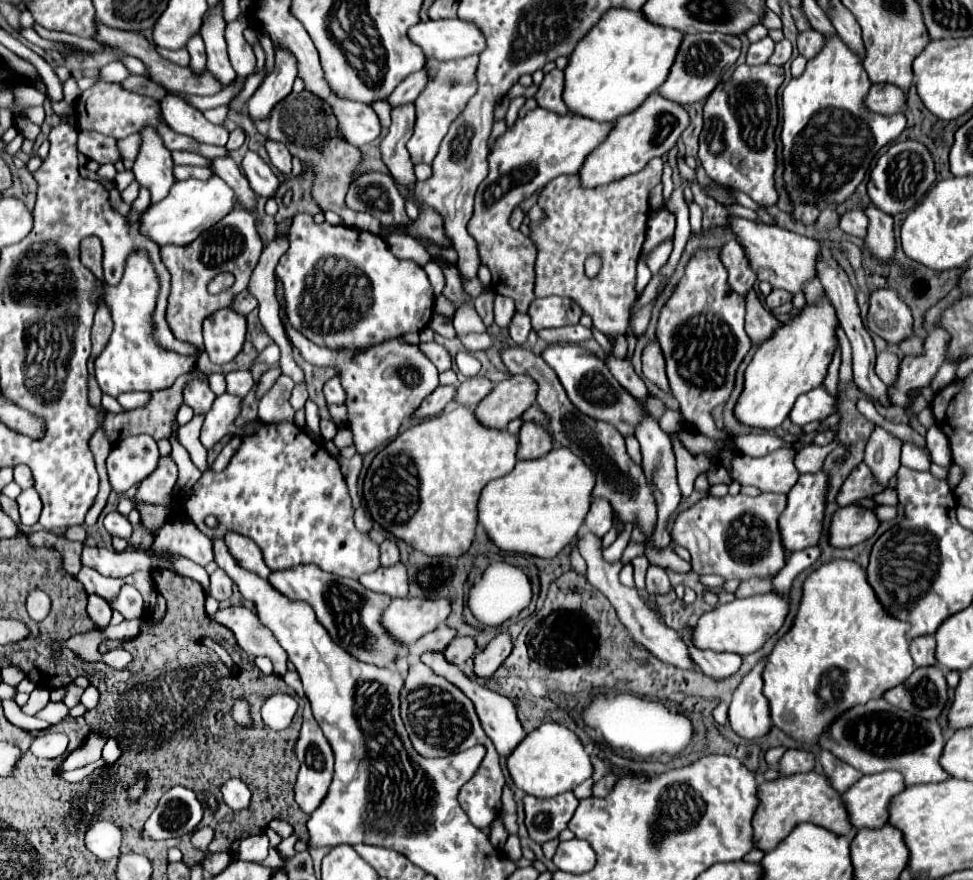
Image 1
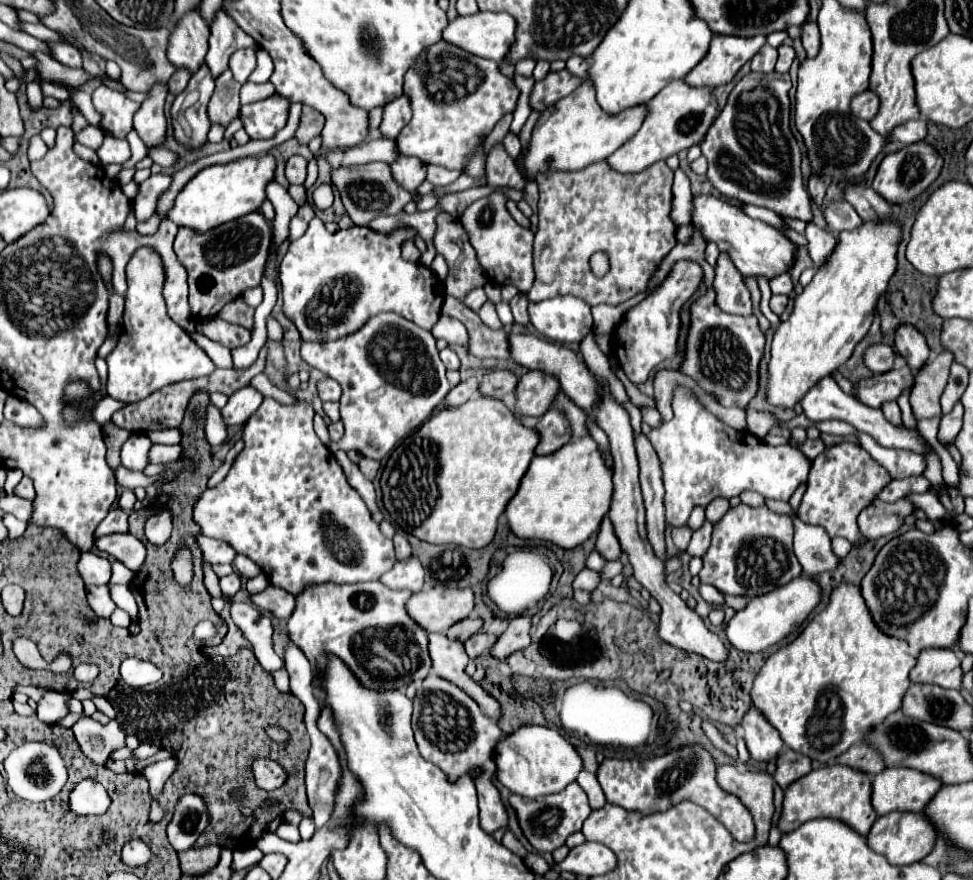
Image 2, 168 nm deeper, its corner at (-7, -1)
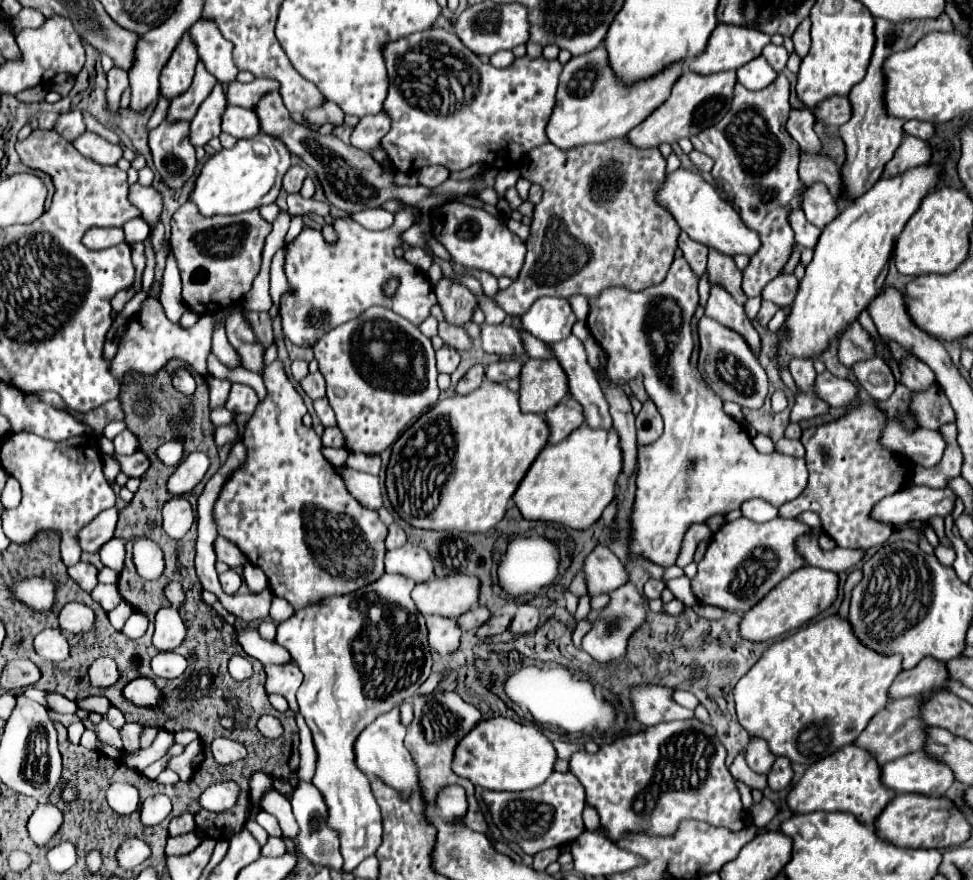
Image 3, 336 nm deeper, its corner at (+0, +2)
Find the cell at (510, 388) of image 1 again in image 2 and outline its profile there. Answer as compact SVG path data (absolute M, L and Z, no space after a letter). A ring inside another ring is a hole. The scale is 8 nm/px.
M538 369L524 373L516 387L516 413L542 417L554 403L558 391L560 391L558 377L542 373Z

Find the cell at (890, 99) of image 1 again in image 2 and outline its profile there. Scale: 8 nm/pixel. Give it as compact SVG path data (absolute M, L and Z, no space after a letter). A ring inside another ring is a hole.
M862 91L858 95L854 95L852 103L850 103L850 111L852 115L870 121L874 117L874 113L878 111L878 97L872 91Z

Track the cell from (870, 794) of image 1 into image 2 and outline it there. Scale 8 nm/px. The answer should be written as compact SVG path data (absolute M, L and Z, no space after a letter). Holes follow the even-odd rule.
M888 767L874 777L872 783L872 805L878 815L892 811L922 811L930 799L938 793L944 783L932 775L922 775L920 771L910 771L910 767Z

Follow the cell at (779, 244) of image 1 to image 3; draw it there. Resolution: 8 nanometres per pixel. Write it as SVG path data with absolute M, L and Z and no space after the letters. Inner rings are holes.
M679 168L673 174L667 174L665 184L657 192L657 200L673 214L681 230L685 230L695 242L701 242L707 248L713 248L727 256L737 256L737 254L753 256L761 248L759 234L749 226L745 226L739 212L697 172Z

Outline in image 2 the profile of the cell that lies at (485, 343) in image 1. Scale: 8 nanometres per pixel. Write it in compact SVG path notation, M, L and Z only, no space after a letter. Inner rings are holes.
M442 315L438 323L432 329L432 335L436 339L444 339L448 345L468 345L468 333L466 327L458 319L450 319L448 315Z

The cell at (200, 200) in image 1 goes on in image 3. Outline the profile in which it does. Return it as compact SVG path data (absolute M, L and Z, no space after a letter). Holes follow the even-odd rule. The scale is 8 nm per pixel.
M261 132L255 138L237 140L231 150L221 150L203 164L195 180L195 188L189 194L189 202L193 202L199 208L199 214L203 216L241 214L247 210L255 210L263 204L275 202L281 190L281 178L289 166L289 152L279 138ZM261 142L267 142L267 154L259 154L259 150L253 148Z

